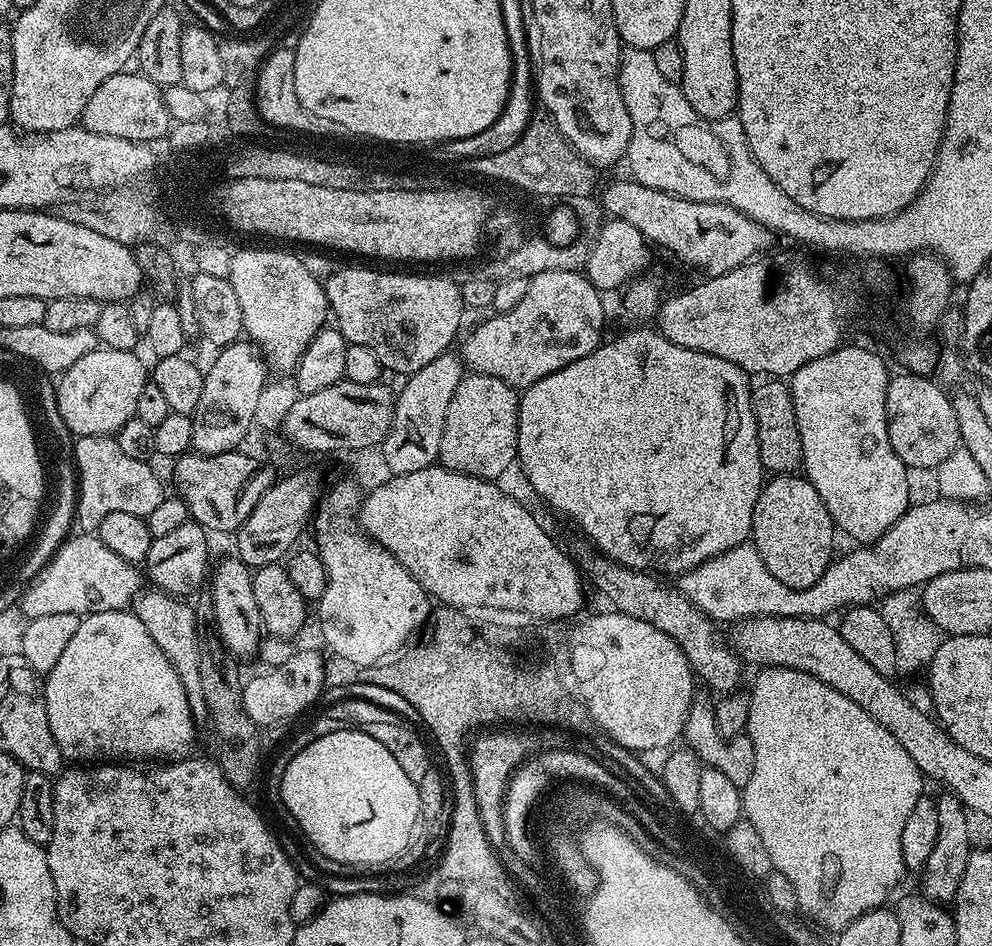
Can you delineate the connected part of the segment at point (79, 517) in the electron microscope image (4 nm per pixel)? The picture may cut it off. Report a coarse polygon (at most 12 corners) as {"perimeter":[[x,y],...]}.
{"perimeter":[[111,435],[79,437],[75,523],[146,518],[166,495]]}

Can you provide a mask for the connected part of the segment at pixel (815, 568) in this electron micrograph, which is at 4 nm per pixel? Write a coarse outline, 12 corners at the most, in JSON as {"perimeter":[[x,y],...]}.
{"perimeter":[[776,474],[754,502],[766,570],[809,588],[838,537],[818,490]]}

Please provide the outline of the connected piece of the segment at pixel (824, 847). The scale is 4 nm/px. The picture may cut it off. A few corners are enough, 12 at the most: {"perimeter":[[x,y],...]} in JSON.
{"perimeter":[[761,667],[743,815],[809,921],[906,876],[925,777],[826,682]]}

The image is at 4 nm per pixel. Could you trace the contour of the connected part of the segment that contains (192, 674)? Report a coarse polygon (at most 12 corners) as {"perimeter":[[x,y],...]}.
{"perimeter":[[141,591],[134,613],[185,688],[192,719],[207,717],[195,610]]}

